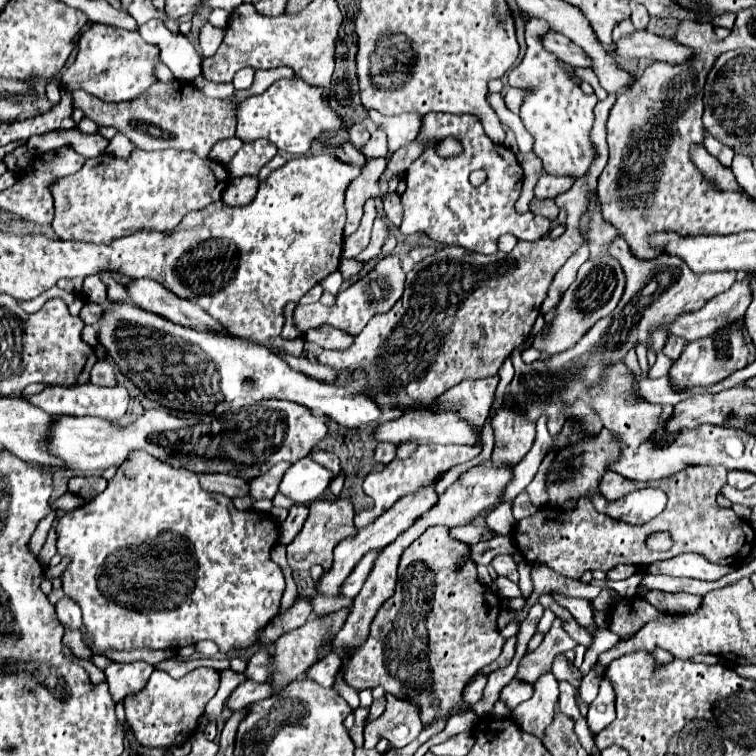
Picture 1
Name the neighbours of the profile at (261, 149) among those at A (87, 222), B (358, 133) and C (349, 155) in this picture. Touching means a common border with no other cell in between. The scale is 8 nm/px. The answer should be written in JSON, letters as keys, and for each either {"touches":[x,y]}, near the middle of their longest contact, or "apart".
{"A":{"touches":[227,170]},"B":"apart","C":"apart"}

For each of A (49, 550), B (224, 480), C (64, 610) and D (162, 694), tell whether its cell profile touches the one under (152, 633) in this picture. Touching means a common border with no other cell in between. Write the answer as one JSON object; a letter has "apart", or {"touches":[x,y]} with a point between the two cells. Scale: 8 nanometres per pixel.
{"A":{"touches":[57,540]},"B":{"touches":[211,491]},"C":{"touches":[78,605]},"D":"apart"}

